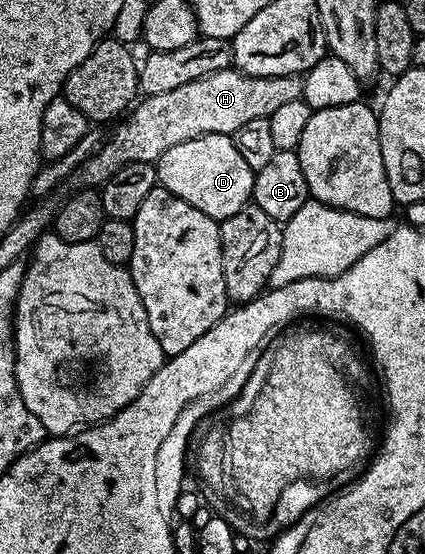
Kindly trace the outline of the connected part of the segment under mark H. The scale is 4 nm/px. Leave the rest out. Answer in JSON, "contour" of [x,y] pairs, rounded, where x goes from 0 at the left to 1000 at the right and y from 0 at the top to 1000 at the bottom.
{"contour":[[[541,125],[496,132],[487,139],[468,139],[468,146],[447,146],[440,153],[419,153],[416,159],[400,161],[395,168],[344,171],[273,224],[278,229],[268,233],[266,245],[249,258],[245,253],[191,300],[179,301],[162,314],[160,336],[167,334],[165,339],[172,341],[233,341],[273,309],[289,305],[289,298],[308,298],[318,291],[367,296],[369,287],[384,283],[393,269],[402,269],[402,262],[431,262],[431,255],[449,255],[459,247],[480,244],[548,245],[569,226],[581,226],[581,218],[633,217],[638,204],[647,204],[647,197],[659,197],[664,190],[706,179],[711,168],[708,135],[591,139],[574,135],[569,128]]]}

